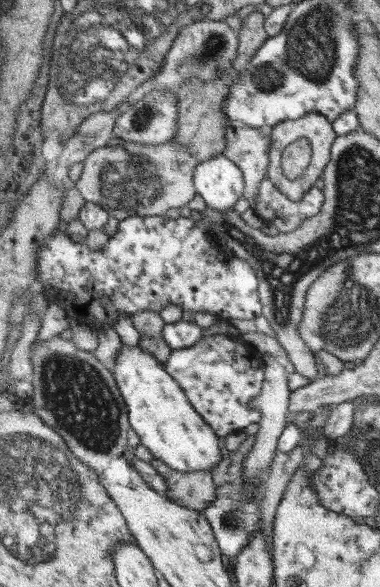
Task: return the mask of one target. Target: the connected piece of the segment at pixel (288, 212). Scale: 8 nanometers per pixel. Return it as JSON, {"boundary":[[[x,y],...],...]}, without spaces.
{"boundary":[[[268,176],[260,183],[253,209],[267,226],[293,233],[308,217],[317,215],[325,201],[324,191],[312,187],[302,200],[292,200]]]}

